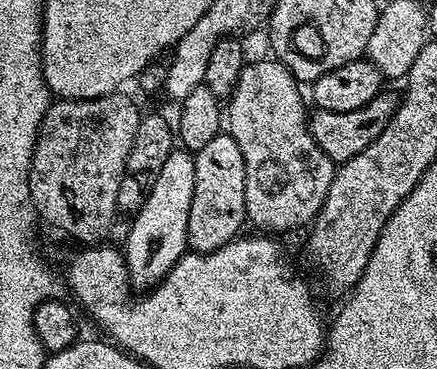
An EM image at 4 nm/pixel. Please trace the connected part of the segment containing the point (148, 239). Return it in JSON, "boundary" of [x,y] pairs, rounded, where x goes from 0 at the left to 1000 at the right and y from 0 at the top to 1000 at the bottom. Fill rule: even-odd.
{"boundary":[[[398,407],[382,428],[382,439],[373,439],[373,461],[364,461],[364,482],[355,482],[355,504],[346,504],[346,526],[336,526],[336,547],[327,547],[327,558],[302,588],[297,629],[281,659],[281,691],[295,734],[295,767],[307,783],[352,780],[412,710],[432,672],[428,580],[437,580],[437,537],[446,528],[446,439],[442,425],[444,415],[430,407]]]}

